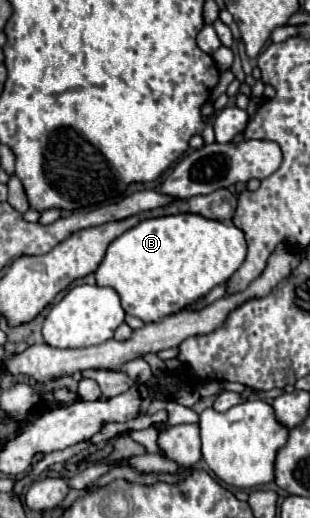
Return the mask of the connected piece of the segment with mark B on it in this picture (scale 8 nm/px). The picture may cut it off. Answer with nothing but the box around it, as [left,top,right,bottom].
[95,214,247,324]

